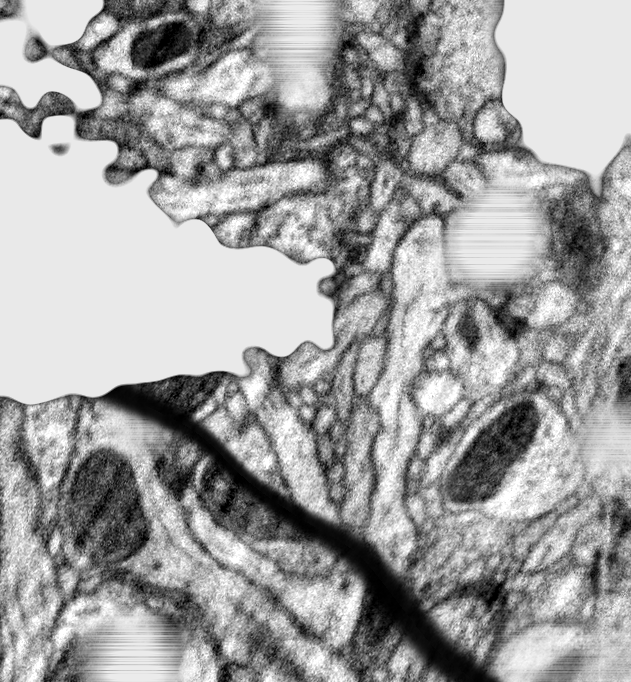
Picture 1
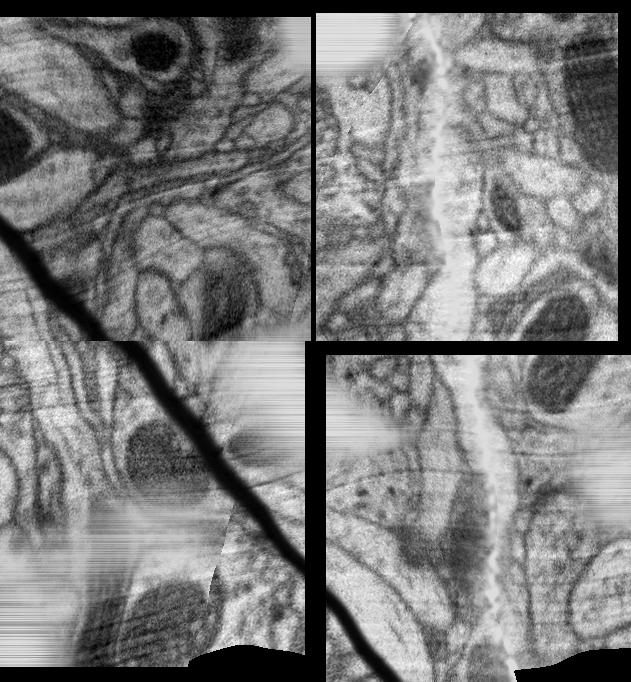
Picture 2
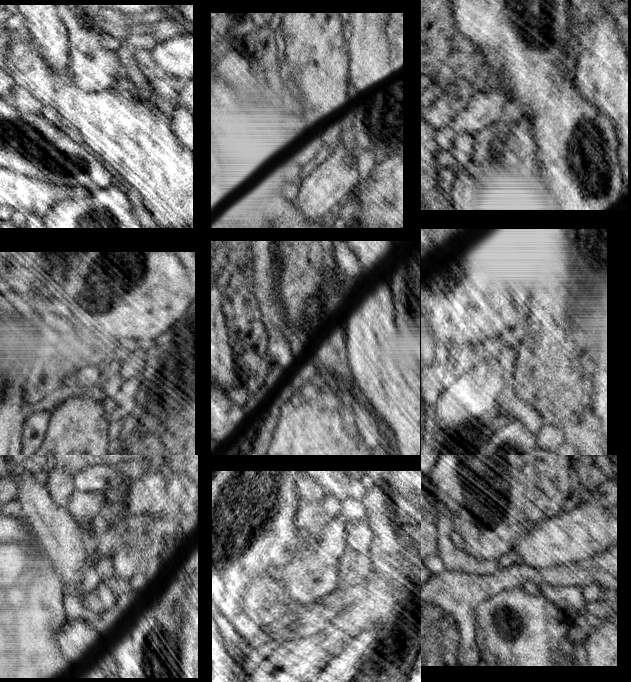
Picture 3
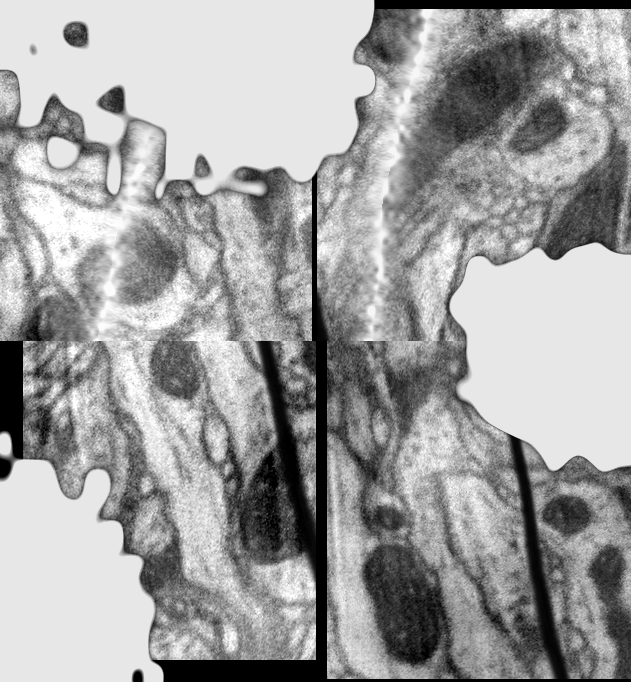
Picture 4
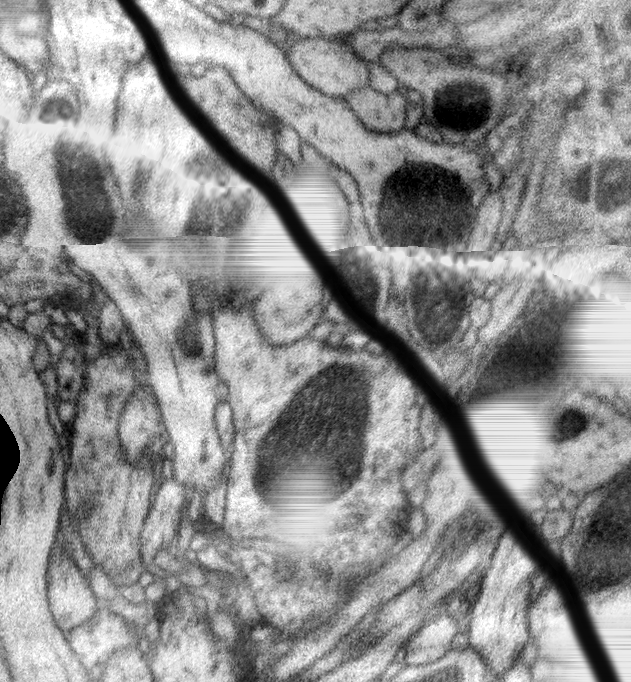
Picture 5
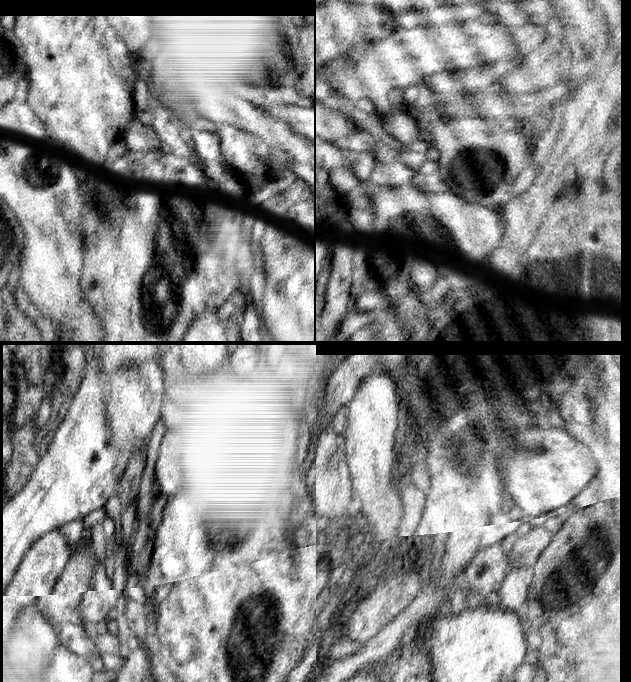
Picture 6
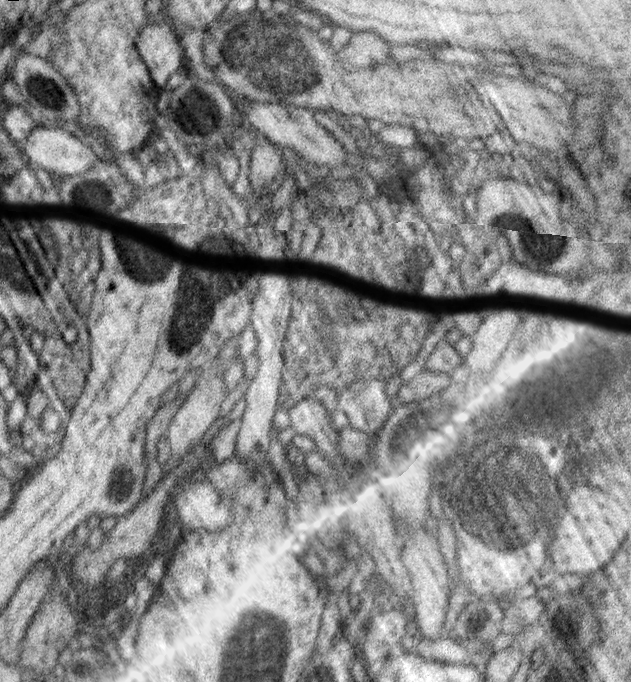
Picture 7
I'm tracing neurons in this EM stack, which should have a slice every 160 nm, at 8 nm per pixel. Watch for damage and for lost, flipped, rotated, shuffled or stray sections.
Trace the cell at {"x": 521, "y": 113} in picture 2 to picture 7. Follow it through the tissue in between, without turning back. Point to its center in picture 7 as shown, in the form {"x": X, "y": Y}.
{"x": 490, "y": 340}

